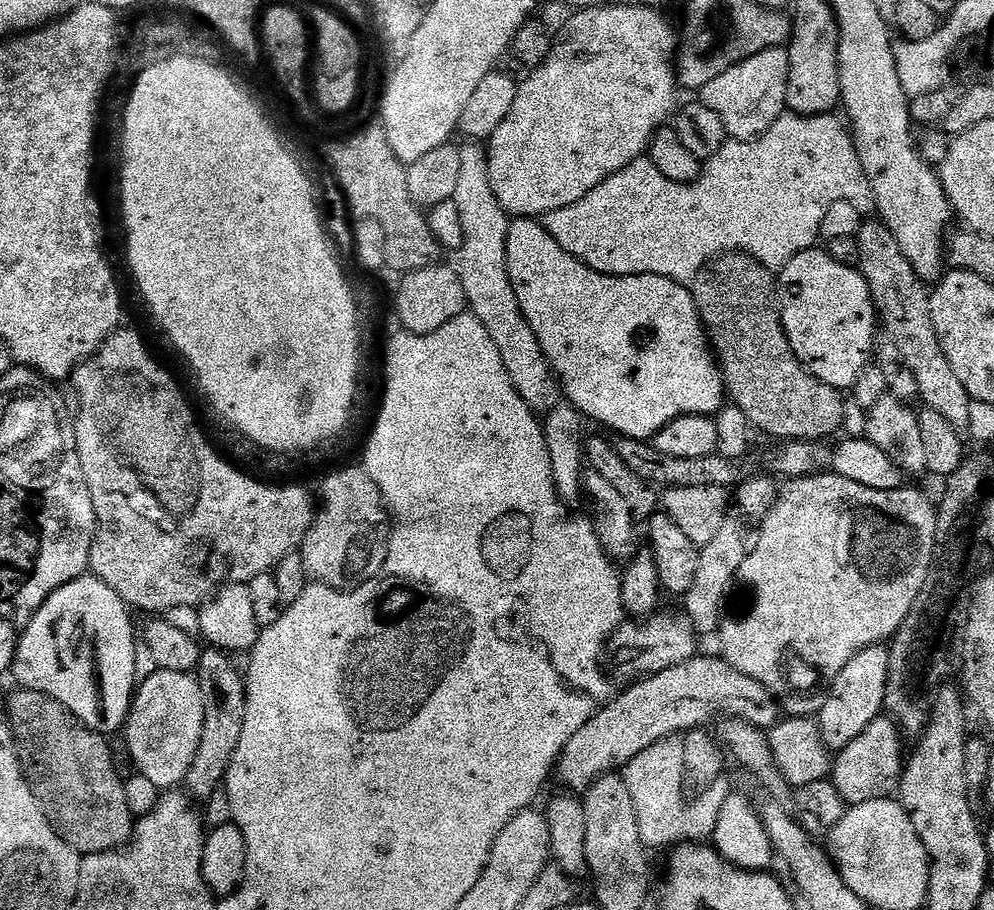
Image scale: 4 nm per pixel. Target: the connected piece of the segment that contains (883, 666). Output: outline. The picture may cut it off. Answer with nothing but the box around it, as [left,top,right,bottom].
[816,644,889,752]

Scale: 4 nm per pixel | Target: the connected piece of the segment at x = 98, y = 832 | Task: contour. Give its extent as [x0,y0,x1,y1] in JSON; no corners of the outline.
[7,688,134,852]

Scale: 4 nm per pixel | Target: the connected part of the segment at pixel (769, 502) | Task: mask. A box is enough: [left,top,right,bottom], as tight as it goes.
[682,475,778,636]

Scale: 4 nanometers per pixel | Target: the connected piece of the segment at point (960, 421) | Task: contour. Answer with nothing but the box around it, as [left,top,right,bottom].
[855,219,973,430]

